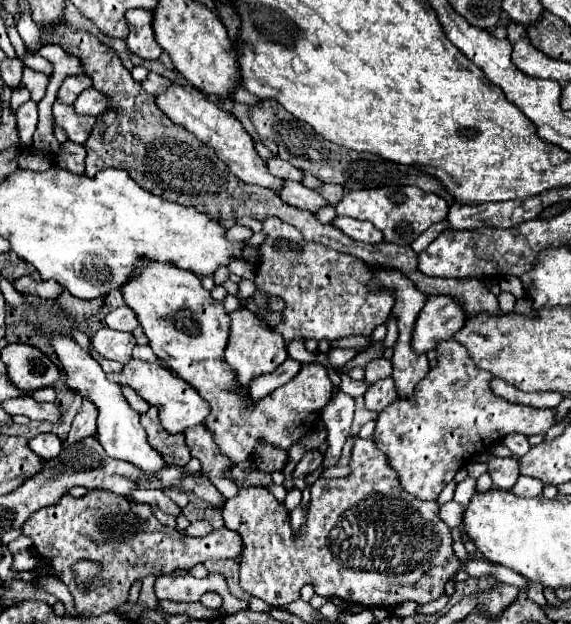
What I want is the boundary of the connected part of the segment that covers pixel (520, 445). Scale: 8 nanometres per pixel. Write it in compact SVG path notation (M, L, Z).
M510 434L504 438L504 444L510 448L510 452L516 456L516 458L522 458L528 450L530 450L530 444L528 444L528 438L522 436L522 434Z

